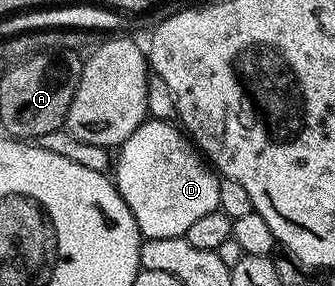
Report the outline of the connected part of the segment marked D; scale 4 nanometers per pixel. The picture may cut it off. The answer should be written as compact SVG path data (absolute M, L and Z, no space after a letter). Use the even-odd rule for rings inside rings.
M149 118L139 128L135 128L135 132L131 132L131 136L127 136L127 140L121 143L115 154L115 170L117 166L117 174L115 173L115 181L117 190L123 196L123 200L127 204L127 208L131 208L131 216L135 216L135 224L139 224L142 239L146 238L179 238L186 232L187 228L191 228L191 224L196 224L203 216L207 216L207 212L218 209L219 207L219 178L216 173L207 165L206 159L202 157L192 141L176 125L173 127L172 121L164 118Z

